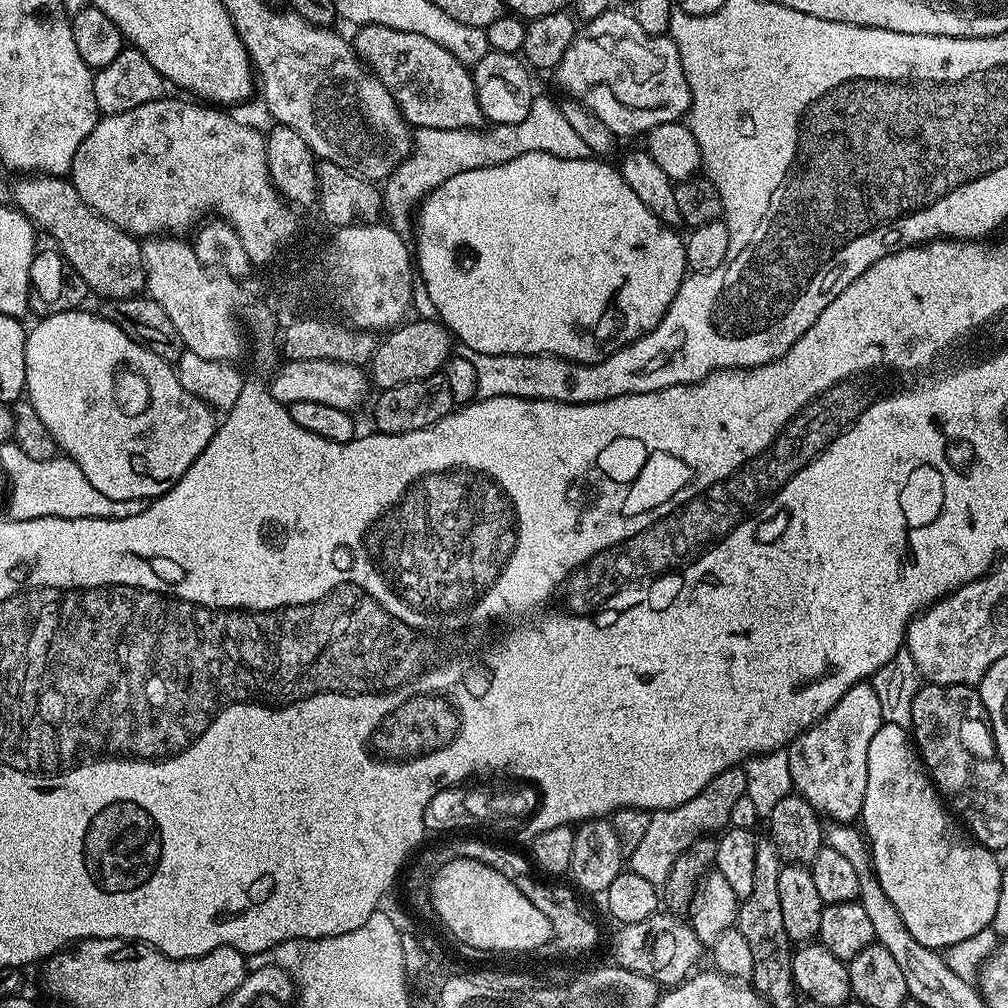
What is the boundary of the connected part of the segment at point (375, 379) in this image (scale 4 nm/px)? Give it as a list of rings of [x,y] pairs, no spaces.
[[[439,319],[412,320],[391,329],[383,341],[377,343],[370,361],[370,380],[377,389],[402,386],[402,382],[414,382],[418,378],[435,376],[443,369],[449,356],[453,355],[454,337]]]

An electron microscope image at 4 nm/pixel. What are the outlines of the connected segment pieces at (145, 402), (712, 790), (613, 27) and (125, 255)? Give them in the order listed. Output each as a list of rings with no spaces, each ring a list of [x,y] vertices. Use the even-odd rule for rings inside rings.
[[[77,310],[74,312],[54,314],[53,316],[45,316],[39,321],[40,325],[38,325],[33,332],[31,329],[31,331],[27,333],[27,399],[32,401],[38,418],[42,418],[46,430],[50,430],[50,434],[55,438],[57,449],[59,449],[67,459],[73,460],[82,470],[82,474],[86,474],[86,479],[88,479],[100,493],[106,494],[106,498],[151,502],[163,492],[169,492],[169,490],[180,481],[182,474],[186,474],[186,470],[190,470],[190,466],[196,461],[198,454],[202,454],[202,450],[206,450],[210,438],[214,438],[218,427],[217,413],[206,401],[198,399],[194,394],[190,394],[190,390],[186,390],[182,386],[182,382],[178,382],[175,367],[173,367],[169,361],[158,358],[158,354],[146,350],[146,346],[134,342],[121,328],[114,326],[114,322],[104,320],[95,311],[84,311],[85,310]]]
[[[737,766],[722,770],[690,802],[682,802],[682,806],[673,808],[661,808],[653,811],[650,815],[650,823],[646,829],[646,835],[643,836],[642,842],[638,842],[638,847],[630,853],[630,870],[646,882],[657,886],[663,886],[670,870],[674,870],[674,862],[688,847],[694,842],[698,842],[704,836],[712,836],[721,830],[729,827],[728,819],[730,818],[730,809],[734,807],[734,802],[742,798],[747,790],[747,778],[743,767]]]
[[[616,11],[603,12],[577,31],[554,69],[561,90],[602,118],[620,138],[647,134],[654,126],[687,117],[692,91],[682,68],[680,47],[671,35],[646,34],[627,11]]]
[[[24,174],[17,180],[20,181],[16,185],[13,183],[10,188],[10,196],[15,207],[23,212],[37,229],[45,228],[56,239],[53,240],[55,247],[60,249],[68,264],[74,266],[74,270],[78,270],[88,289],[95,295],[97,292],[100,298],[109,300],[125,300],[131,296],[141,295],[145,291],[144,254],[141,241],[137,237],[128,235],[121,228],[115,228],[110,221],[103,220],[99,214],[87,208],[80,195],[74,190],[71,179],[64,176]]]

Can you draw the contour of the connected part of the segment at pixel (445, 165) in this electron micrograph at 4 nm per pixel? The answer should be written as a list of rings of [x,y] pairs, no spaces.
[[[537,95],[526,118],[513,125],[495,125],[496,132],[466,128],[416,128],[414,151],[382,184],[382,204],[393,225],[401,226],[408,220],[408,211],[415,209],[425,196],[436,191],[442,182],[466,170],[478,170],[510,162],[527,152],[545,152],[559,160],[586,160],[592,156],[590,146],[562,114],[559,103],[548,96]]]

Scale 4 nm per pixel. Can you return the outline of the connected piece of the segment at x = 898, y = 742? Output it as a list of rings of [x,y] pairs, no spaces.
[[[884,723],[878,734],[874,734],[868,751],[862,832],[870,849],[872,868],[882,890],[886,892],[886,898],[894,902],[894,910],[898,910],[912,937],[922,946],[933,950],[948,950],[952,945],[974,937],[974,934],[993,923],[991,920],[1000,908],[1000,864],[996,861],[997,853],[976,843],[971,835],[962,831],[955,819],[948,820],[948,816],[949,809],[931,781],[920,753],[914,747],[909,729]]]

